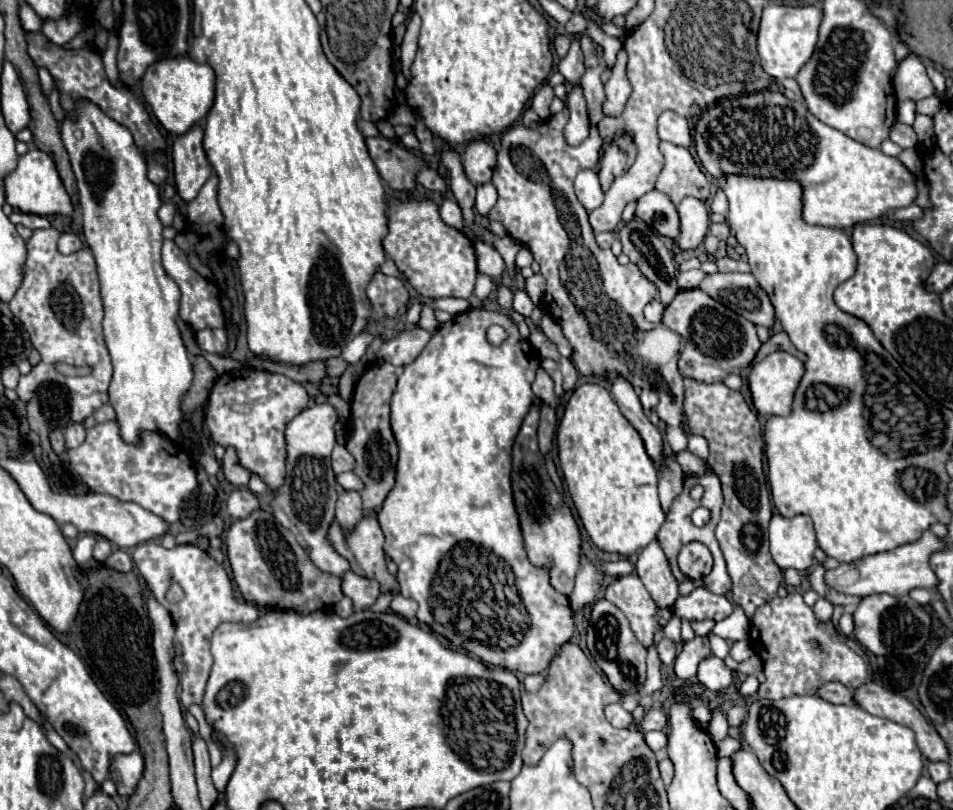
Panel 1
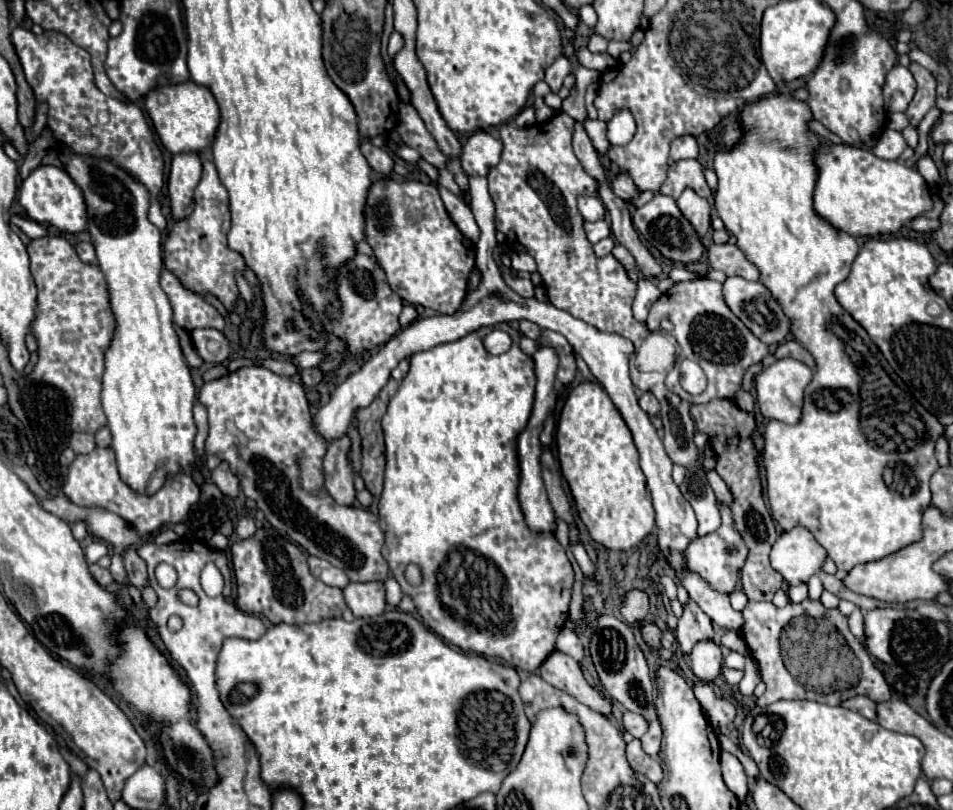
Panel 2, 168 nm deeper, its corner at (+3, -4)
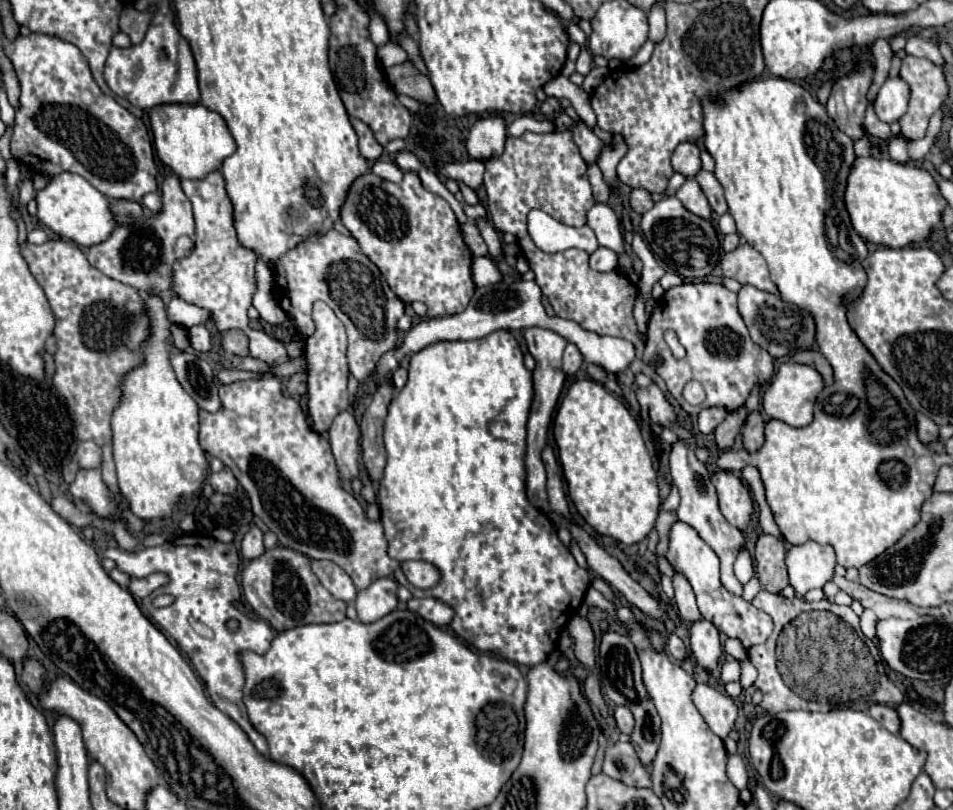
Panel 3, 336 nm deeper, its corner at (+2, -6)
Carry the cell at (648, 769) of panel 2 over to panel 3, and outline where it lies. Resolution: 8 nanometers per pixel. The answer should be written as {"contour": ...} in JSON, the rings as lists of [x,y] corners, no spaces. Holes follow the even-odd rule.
{"contour":[[[614,742],[606,748],[602,772],[606,772],[610,778],[616,778],[628,786],[636,786],[636,788],[652,786],[650,772],[640,762],[640,758],[630,742]]]}

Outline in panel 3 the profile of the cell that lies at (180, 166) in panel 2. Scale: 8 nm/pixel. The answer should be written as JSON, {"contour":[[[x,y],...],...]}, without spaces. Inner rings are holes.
{"contour":[[[170,172],[166,180],[162,182],[162,202],[164,202],[162,214],[156,214],[138,226],[116,228],[108,240],[90,246],[86,252],[88,262],[94,268],[98,268],[102,274],[114,280],[120,280],[124,284],[130,284],[140,292],[170,290],[170,276],[172,276],[174,260],[188,256],[188,250],[182,250],[178,246],[178,240],[182,236],[194,240],[192,204],[188,196],[182,192],[180,176],[176,176],[174,172]]]}

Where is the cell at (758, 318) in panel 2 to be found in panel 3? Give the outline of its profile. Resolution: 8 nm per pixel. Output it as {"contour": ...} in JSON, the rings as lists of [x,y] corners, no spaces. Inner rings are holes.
{"contour":[[[744,284],[738,292],[738,312],[744,318],[744,324],[748,326],[752,340],[774,358],[790,356],[796,350],[806,350],[814,344],[812,316],[794,304],[786,304],[776,294],[770,294],[770,292]]]}

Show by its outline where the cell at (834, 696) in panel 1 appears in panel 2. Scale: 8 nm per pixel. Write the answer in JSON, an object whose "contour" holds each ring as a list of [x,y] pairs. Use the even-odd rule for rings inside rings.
{"contour":[[[855,696],[855,698],[847,700],[847,702],[843,702],[841,706],[849,708],[849,710],[855,710],[855,712],[863,714],[869,720],[877,720],[877,704],[873,700],[869,700],[867,696]]]}

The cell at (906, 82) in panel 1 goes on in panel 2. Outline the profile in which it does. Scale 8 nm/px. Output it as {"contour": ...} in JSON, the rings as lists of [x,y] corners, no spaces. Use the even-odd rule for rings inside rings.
{"contour":[[[893,66],[893,70],[885,78],[883,86],[883,100],[887,112],[905,112],[913,94],[915,94],[915,80],[913,74],[905,66]]]}

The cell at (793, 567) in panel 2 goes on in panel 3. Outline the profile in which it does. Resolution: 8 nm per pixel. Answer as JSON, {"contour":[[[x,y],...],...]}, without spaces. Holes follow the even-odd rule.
{"contour":[[[812,540],[792,546],[786,552],[788,578],[796,596],[804,596],[812,588],[822,588],[828,580],[832,580],[834,566],[834,550]]]}

